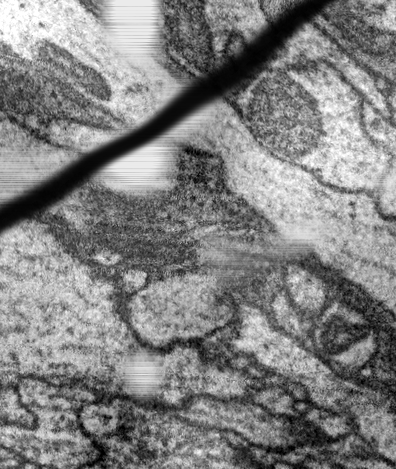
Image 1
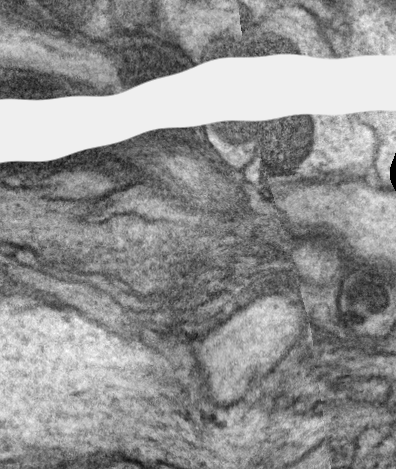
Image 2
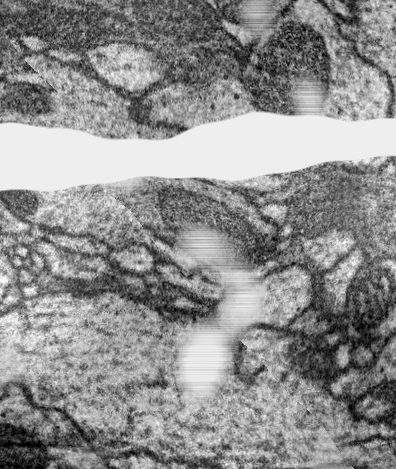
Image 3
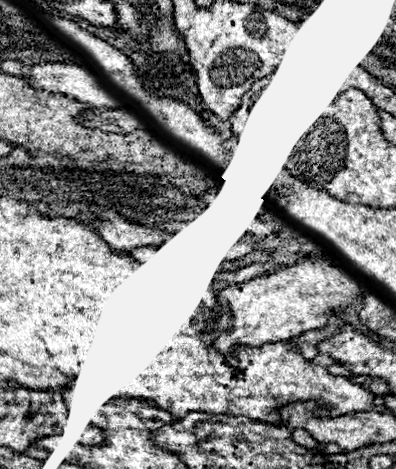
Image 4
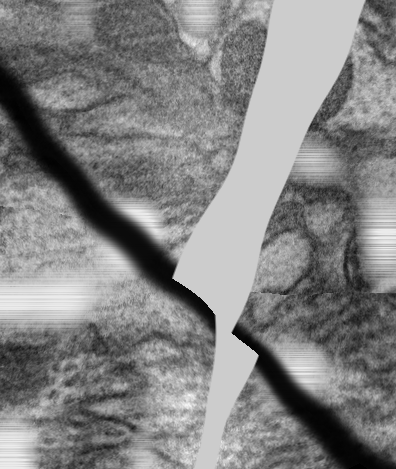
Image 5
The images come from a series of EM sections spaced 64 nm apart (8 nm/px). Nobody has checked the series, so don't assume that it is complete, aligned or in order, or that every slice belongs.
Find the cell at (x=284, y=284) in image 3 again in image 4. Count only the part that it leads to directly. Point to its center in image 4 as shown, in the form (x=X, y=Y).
(x=269, y=309)

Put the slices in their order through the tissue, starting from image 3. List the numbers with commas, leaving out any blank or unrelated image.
3, 5, 2, 4, 1

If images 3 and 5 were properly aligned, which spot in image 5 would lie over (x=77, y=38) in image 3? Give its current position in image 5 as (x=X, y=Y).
(x=23, y=75)

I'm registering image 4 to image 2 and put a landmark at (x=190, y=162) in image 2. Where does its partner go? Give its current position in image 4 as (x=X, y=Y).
(x=182, y=122)

